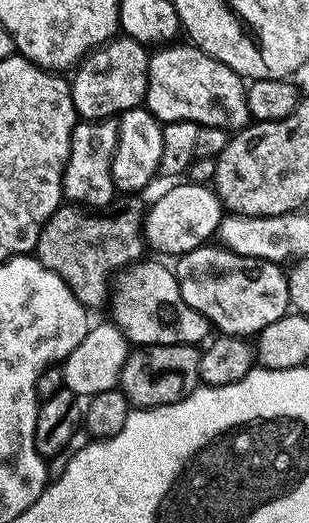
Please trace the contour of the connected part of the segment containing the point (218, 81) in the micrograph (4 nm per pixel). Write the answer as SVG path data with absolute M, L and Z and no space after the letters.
M190 42L172 43L150 53L147 71L145 107L160 122L191 120L200 126L217 126L228 130L247 127L247 90L244 77L238 76L217 58L205 54Z

